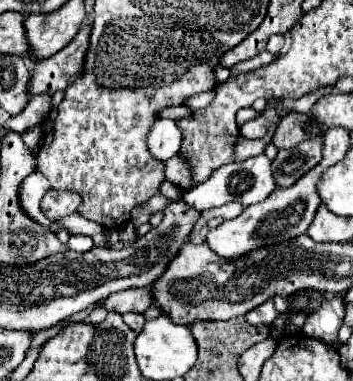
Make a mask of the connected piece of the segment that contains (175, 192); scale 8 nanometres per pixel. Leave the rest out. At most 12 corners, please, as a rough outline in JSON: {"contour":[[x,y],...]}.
{"contour":[[166,181],[160,193],[176,201],[182,197],[178,183]]}

